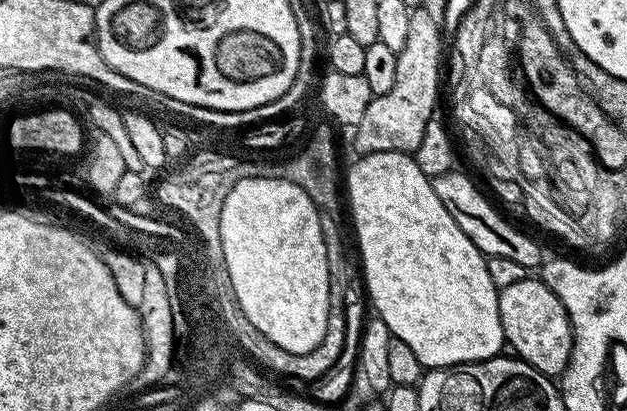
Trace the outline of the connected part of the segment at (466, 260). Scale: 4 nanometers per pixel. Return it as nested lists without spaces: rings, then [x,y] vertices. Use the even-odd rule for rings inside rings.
[[[391,150],[390,152],[378,152],[377,154],[366,154],[355,159],[357,162],[348,170],[348,182],[346,178],[346,202],[352,205],[352,222],[356,225],[356,238],[360,241],[360,258],[364,261],[364,282],[368,285],[368,294],[372,297],[372,306],[375,317],[381,318],[386,324],[391,337],[402,340],[402,344],[410,347],[410,352],[418,356],[421,367],[443,368],[446,366],[463,366],[466,362],[484,362],[488,358],[497,357],[501,353],[500,349],[505,349],[504,333],[502,332],[502,320],[498,316],[498,300],[500,295],[494,284],[490,280],[488,271],[488,258],[479,250],[454,224],[454,216],[446,212],[446,204],[438,200],[432,187],[432,179],[427,178],[418,168],[415,157],[412,154],[399,154]]]

